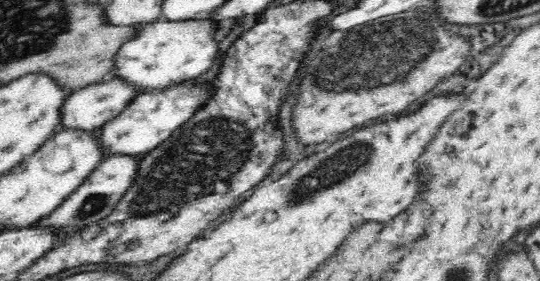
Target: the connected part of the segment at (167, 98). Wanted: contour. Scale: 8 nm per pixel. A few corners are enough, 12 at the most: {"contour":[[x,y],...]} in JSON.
{"contour":[[211,88],[139,93],[96,132],[103,157],[143,156],[171,137]]}

